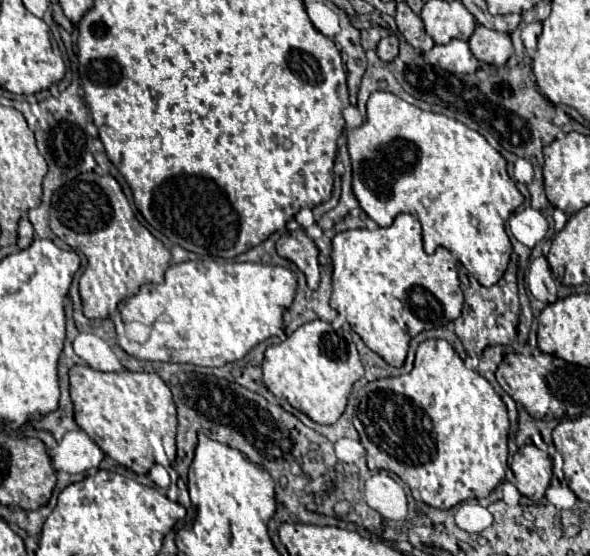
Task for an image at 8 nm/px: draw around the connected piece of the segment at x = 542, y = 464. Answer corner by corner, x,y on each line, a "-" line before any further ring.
534,444
522,446
514,454
505,474
505,481
514,484
520,490
520,494
528,496
532,502
544,498
546,488
550,486
550,478
552,478
550,458

